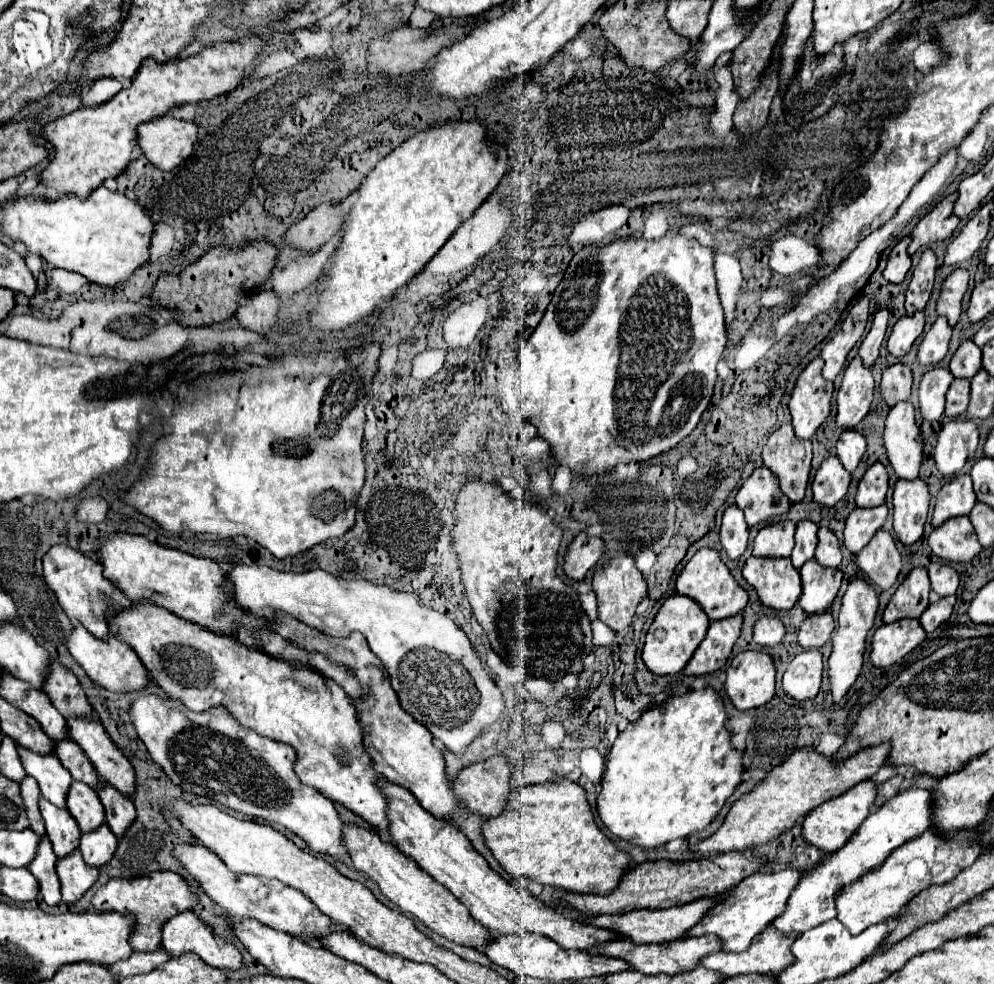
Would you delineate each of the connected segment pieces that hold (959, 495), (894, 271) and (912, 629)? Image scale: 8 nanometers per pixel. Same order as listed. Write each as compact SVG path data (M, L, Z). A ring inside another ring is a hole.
M968 474L954 478L952 482L944 484L936 498L936 508L932 516L932 526L938 528L942 522L968 514L976 504L976 496L972 490L972 480Z
M902 238L902 240L892 248L890 258L888 258L888 264L886 264L886 268L884 268L884 278L886 278L888 282L894 282L894 284L902 282L904 276L906 276L906 272L910 270L910 264L912 264L912 262L910 262L910 256L908 256L908 252L906 252L908 244L910 244L910 238Z
M896 620L892 624L882 624L872 636L870 662L878 668L892 666L912 652L924 638L926 632L918 620Z

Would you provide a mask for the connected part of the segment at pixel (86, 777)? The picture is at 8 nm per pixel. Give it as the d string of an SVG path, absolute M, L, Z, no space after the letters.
M62 740L56 744L56 756L60 758L62 766L68 768L68 772L72 774L74 780L80 780L84 784L88 784L90 788L98 788L100 784L100 776L94 770L94 766L90 764L88 756L82 752L82 748L78 748L76 742L72 740Z

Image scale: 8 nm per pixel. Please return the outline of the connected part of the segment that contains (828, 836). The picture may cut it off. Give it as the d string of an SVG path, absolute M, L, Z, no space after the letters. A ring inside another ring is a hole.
M866 780L866 782L860 782L856 784L854 788L850 788L848 792L844 792L842 796L838 798L832 798L824 804L820 804L818 808L814 808L802 822L802 836L808 844L816 846L818 850L826 852L826 854L832 854L836 850L840 850L850 838L852 834L860 828L860 824L866 820L866 816L870 814L870 806L874 804L876 800L876 790L874 790L874 782Z

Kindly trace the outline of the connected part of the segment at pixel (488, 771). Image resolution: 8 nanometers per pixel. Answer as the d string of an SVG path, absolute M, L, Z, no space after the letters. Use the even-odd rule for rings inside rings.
M492 756L484 762L470 764L464 770L460 770L458 776L452 782L452 790L460 798L460 804L466 810L470 810L474 814L480 814L484 818L498 816L498 812L502 812L502 804L504 804L508 792L512 792L512 786L510 786L512 774L514 774L514 768L508 760L504 760L502 756Z

